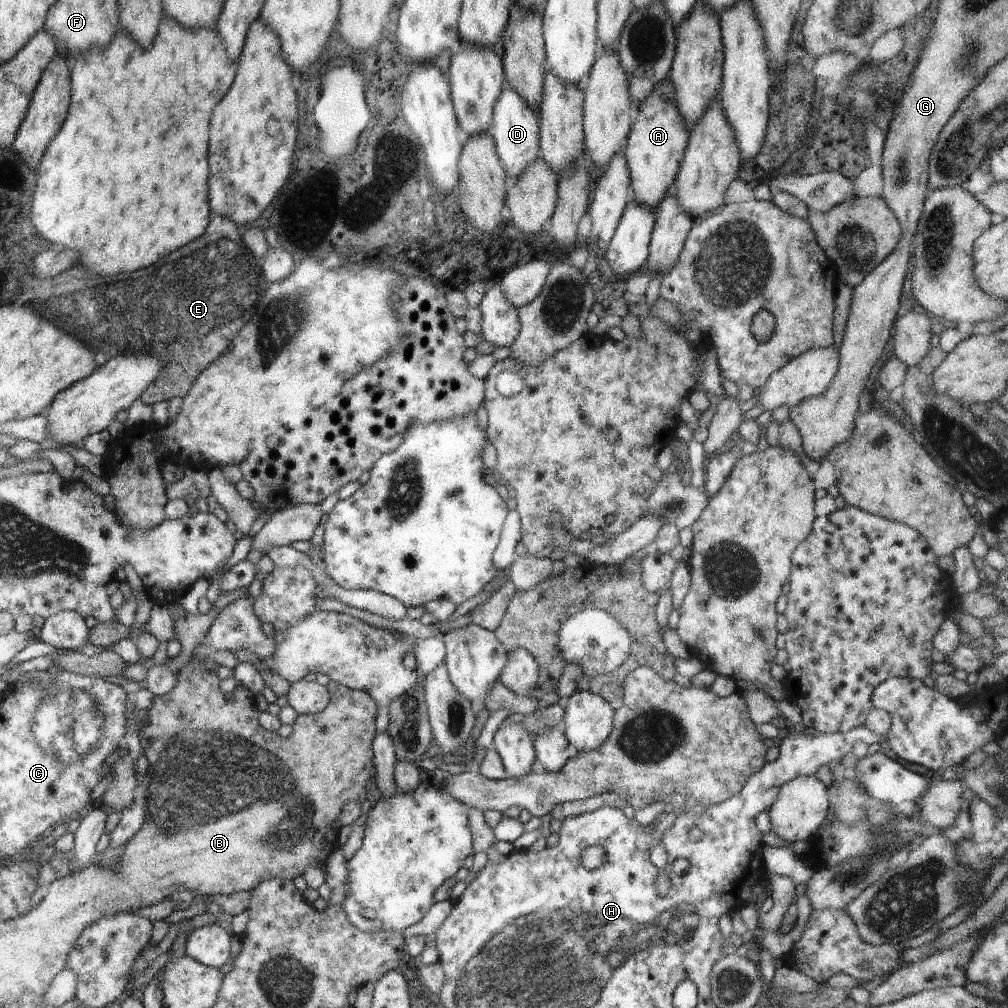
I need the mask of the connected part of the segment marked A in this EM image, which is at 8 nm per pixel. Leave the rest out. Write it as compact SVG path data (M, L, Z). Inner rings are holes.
M668 76L639 104L639 115L631 126L622 149L631 178L630 194L635 201L656 210L659 202L674 187L688 139L689 130L685 118L678 110L675 86Z

